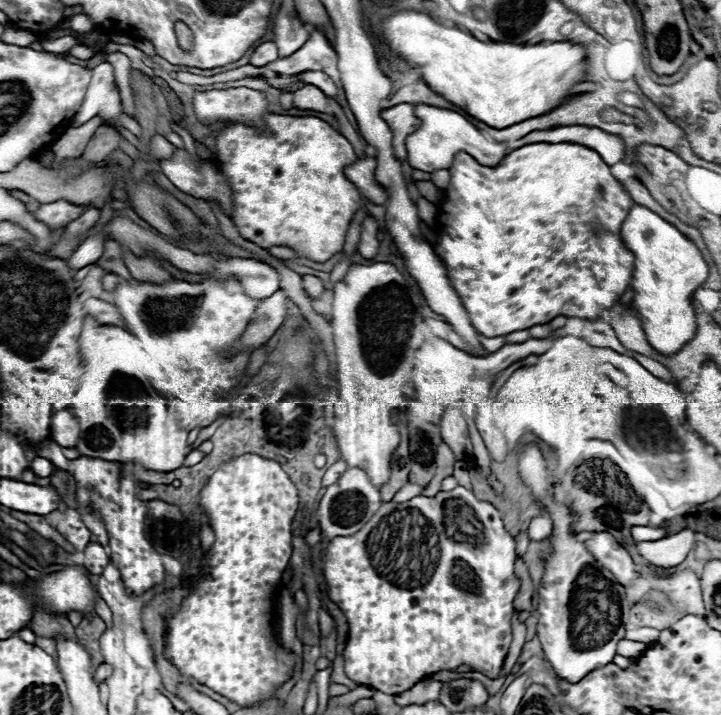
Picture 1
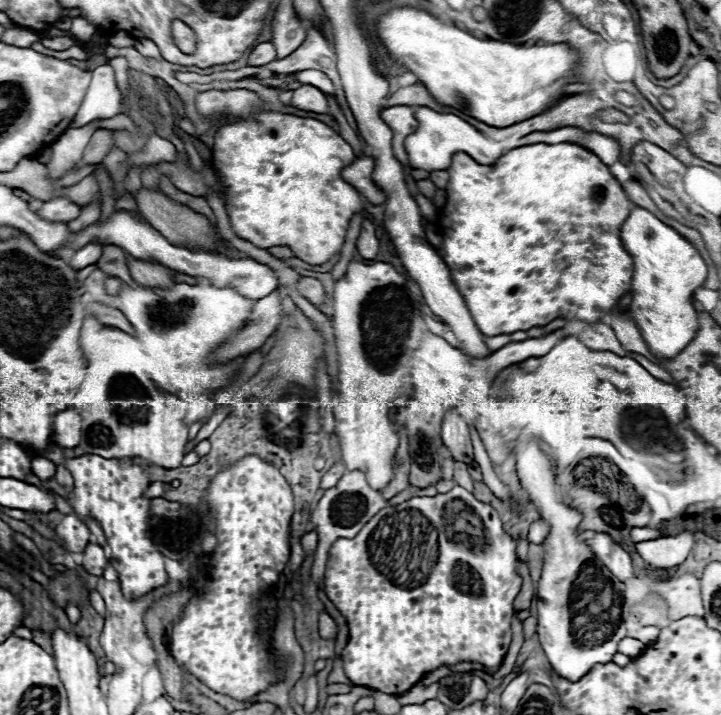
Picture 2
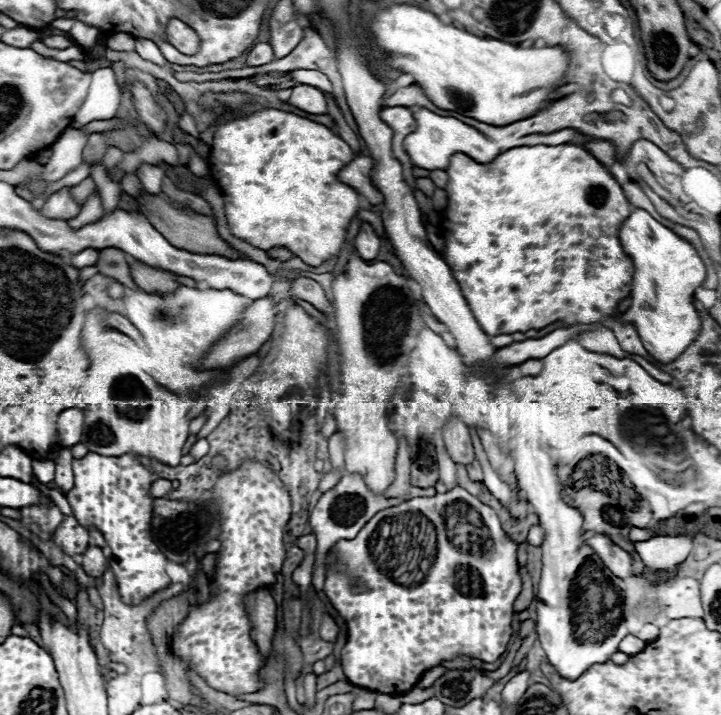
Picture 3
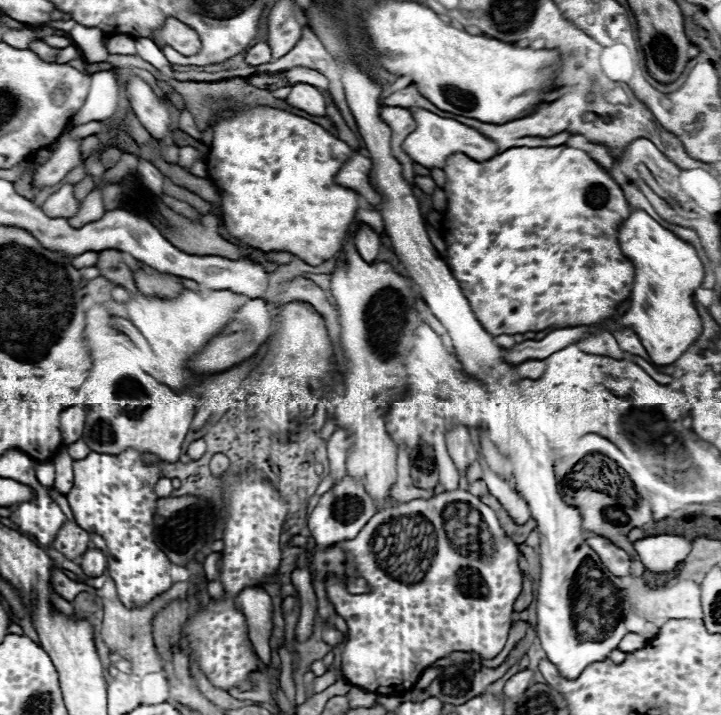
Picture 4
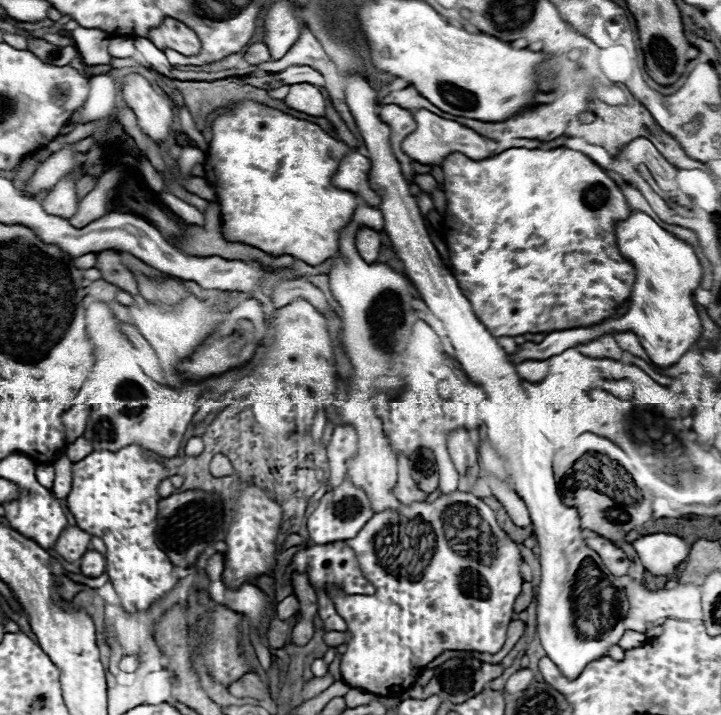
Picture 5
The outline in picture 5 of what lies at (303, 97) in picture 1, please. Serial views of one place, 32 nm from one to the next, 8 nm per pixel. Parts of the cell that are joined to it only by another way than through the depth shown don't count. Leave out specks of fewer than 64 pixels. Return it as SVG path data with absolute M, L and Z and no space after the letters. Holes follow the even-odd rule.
M292 84L290 94L284 98L284 102L290 108L310 116L324 116L324 108L326 108L322 92L310 84Z

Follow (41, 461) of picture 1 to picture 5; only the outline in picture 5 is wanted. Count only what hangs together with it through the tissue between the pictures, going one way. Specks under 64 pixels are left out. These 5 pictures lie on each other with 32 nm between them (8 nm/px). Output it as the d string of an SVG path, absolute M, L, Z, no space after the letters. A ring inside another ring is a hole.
M40 464L36 468L36 478L42 486L52 488L52 484L54 484L54 466L52 464Z

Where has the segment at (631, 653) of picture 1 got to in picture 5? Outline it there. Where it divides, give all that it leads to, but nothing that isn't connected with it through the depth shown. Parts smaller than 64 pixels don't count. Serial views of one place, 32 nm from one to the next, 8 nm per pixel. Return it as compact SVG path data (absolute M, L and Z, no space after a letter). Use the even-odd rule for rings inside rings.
M626 630L626 634L622 636L622 640L618 642L618 646L622 650L632 650L632 648L640 648L642 644L646 644L646 636L640 634L640 632L632 632L632 630Z

